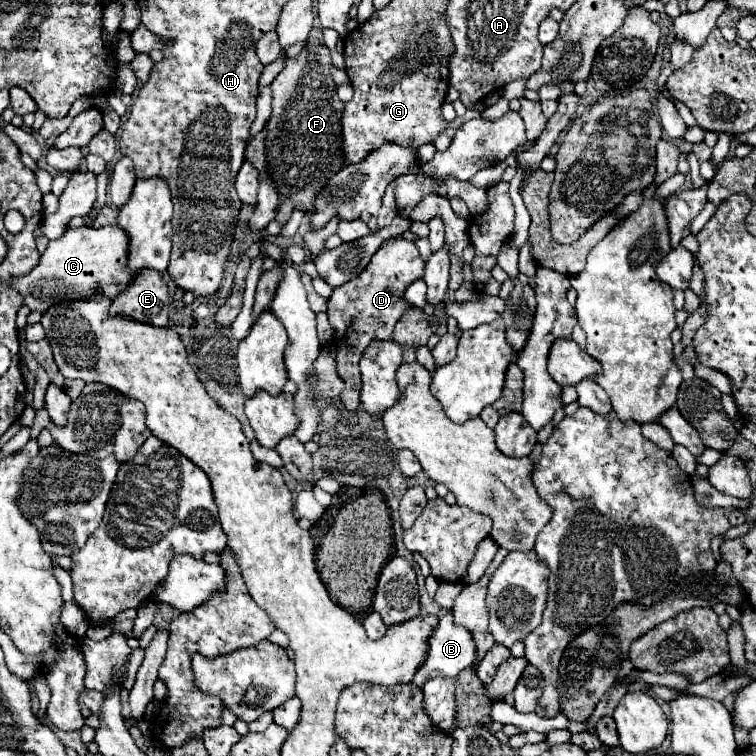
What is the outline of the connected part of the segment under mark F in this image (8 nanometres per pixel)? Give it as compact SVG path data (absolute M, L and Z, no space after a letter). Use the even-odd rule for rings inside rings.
M308 41L300 55L286 61L286 67L270 87L272 115L264 125L268 177L282 201L290 199L294 205L304 205L304 213L308 215L324 183L328 183L336 171L344 169L344 145L340 135L344 103L338 99L336 85L330 77L330 51L318 41Z

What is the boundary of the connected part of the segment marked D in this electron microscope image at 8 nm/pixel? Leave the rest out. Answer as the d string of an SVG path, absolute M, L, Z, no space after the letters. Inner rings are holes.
M400 237L390 239L386 245L382 245L368 267L352 281L346 283L346 287L336 287L328 299L328 319L332 327L336 329L334 337L334 349L336 349L336 363L338 373L344 379L346 387L340 393L340 401L346 409L356 411L360 405L360 371L358 361L364 349L372 339L392 339L392 331L396 321L402 317L408 303L402 299L404 289L420 279L424 275L424 261L420 259L418 247L414 241Z

